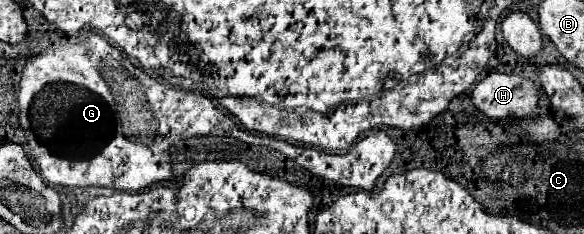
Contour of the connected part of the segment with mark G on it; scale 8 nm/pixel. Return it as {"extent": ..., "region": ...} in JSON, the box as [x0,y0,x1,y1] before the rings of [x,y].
{"extent":[19,32,395,192],"region":[[[89,32],[87,40],[75,46],[61,46],[55,50],[47,50],[35,58],[27,58],[23,68],[21,88],[19,88],[19,108],[21,108],[21,128],[29,140],[29,152],[35,158],[35,164],[41,176],[51,186],[99,186],[99,188],[115,188],[115,190],[131,190],[137,192],[145,186],[155,182],[173,182],[175,174],[171,168],[171,148],[177,142],[183,142],[193,136],[231,136],[245,144],[259,144],[269,146],[281,152],[283,156],[295,160],[301,168],[311,172],[313,176],[331,180],[341,186],[351,186],[359,190],[373,190],[377,178],[387,170],[395,156],[393,140],[383,132],[375,130],[359,144],[355,144],[347,154],[335,156],[307,148],[307,146],[293,146],[289,142],[271,138],[271,136],[257,136],[245,132],[235,118],[221,112],[213,106],[209,98],[201,92],[185,92],[175,90],[169,84],[161,84],[151,78],[141,68],[133,66],[129,60],[123,60],[123,54],[113,48],[103,36]]]}

